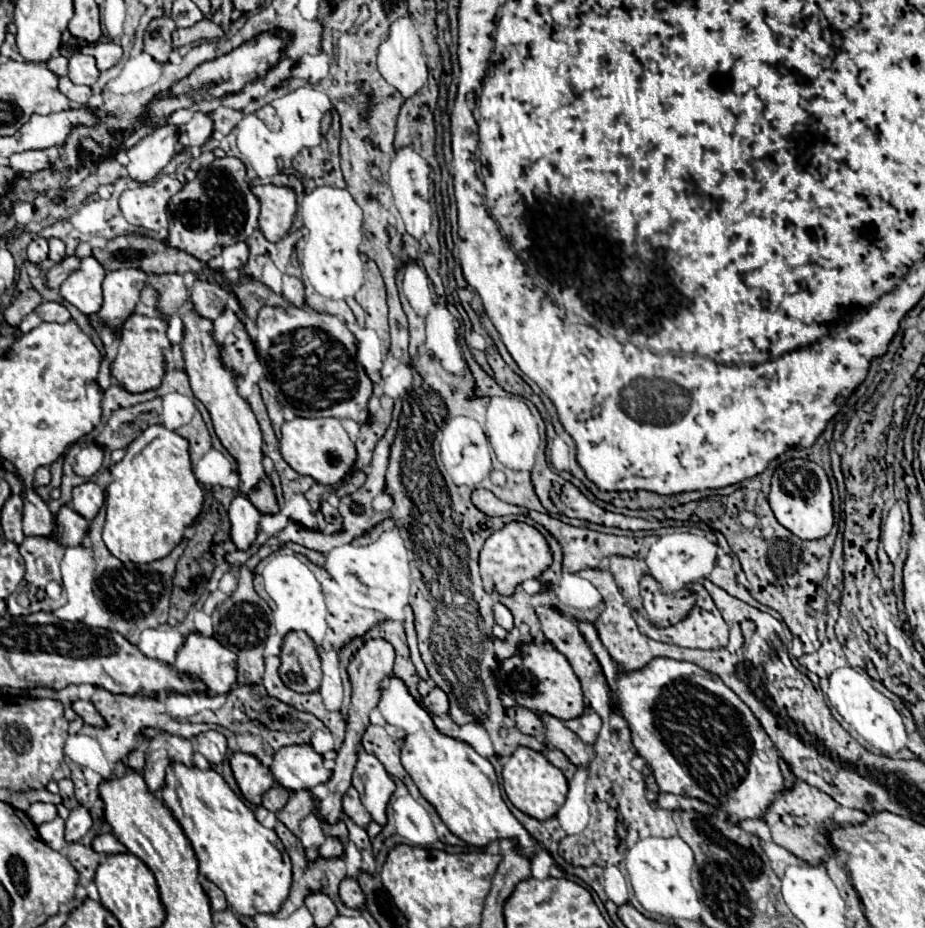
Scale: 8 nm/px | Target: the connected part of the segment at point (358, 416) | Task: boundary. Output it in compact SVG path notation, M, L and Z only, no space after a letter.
M297 306L289 308L261 308L257 316L257 346L259 356L265 360L269 378L283 390L287 404L295 410L297 416L303 418L351 418L357 424L367 422L367 402L371 396L371 380L357 360L355 336L347 330L347 326L331 314L303 310Z

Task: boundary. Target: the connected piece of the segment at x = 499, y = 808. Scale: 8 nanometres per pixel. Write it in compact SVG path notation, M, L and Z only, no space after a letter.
M389 678L387 684L389 686L383 688L379 700L379 710L389 724L407 732L401 762L415 780L419 792L435 806L447 828L477 848L485 848L495 840L515 838L515 850L525 858L533 858L537 852L537 840L507 810L491 762L479 756L469 744L441 734L433 726L431 716L411 698L407 686L399 678Z

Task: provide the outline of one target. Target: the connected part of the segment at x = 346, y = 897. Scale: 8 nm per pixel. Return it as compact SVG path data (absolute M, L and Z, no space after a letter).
M345 878L339 884L339 896L341 896L343 904L349 908L359 908L365 902L365 894L363 894L363 890L355 878Z

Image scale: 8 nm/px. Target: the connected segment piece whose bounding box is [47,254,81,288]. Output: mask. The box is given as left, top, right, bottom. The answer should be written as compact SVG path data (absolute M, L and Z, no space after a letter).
M67 256L63 262L59 262L57 266L53 266L49 272L47 272L47 278L49 278L49 286L53 288L59 288L77 268L81 266L81 258L79 256Z

